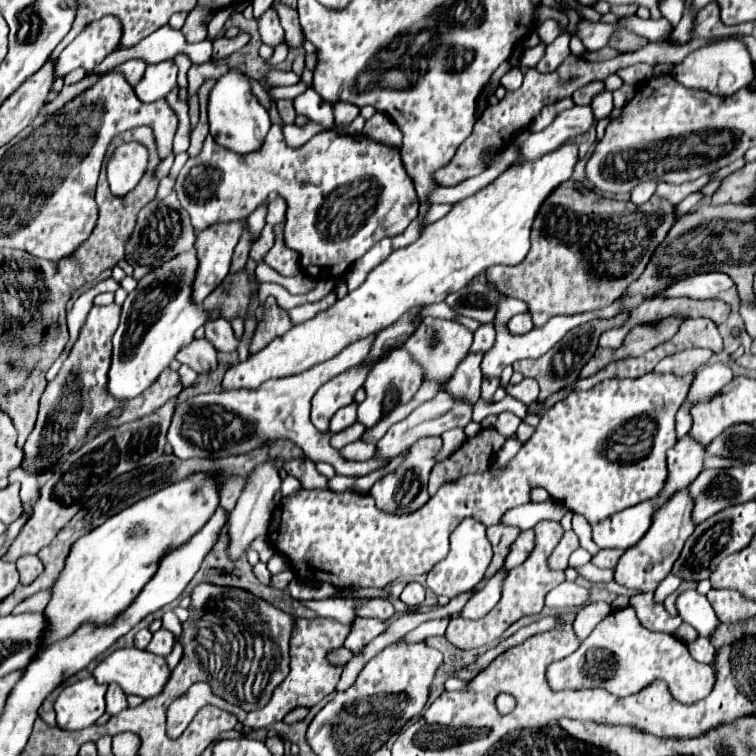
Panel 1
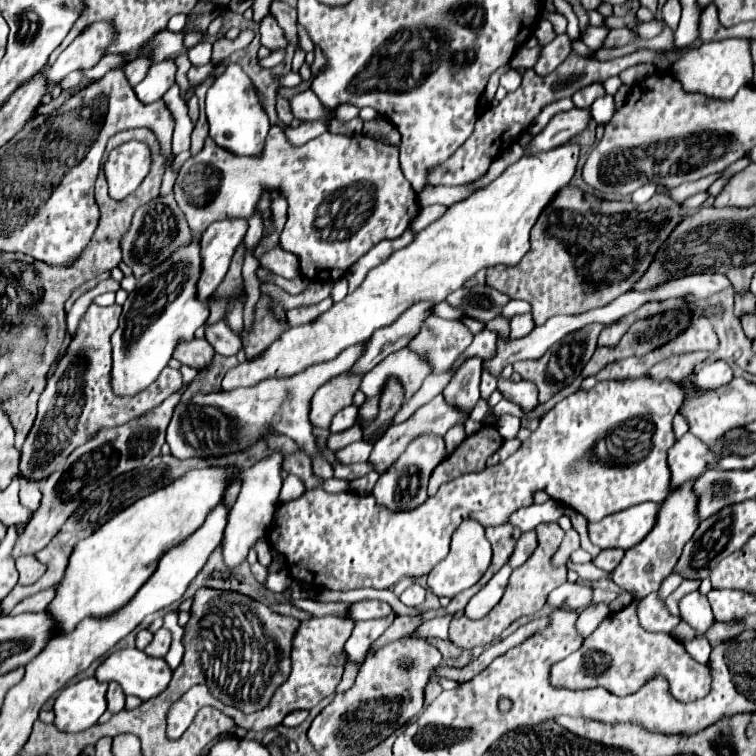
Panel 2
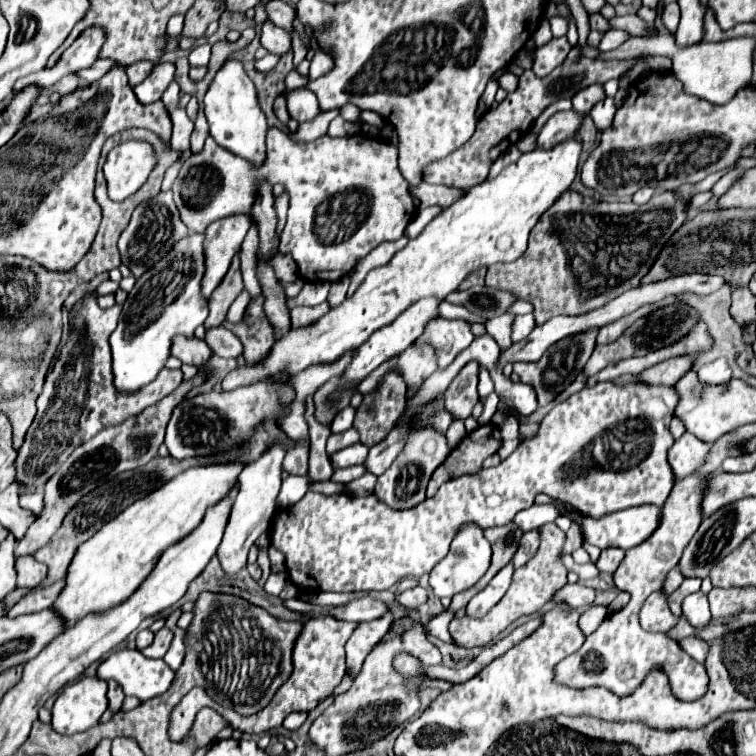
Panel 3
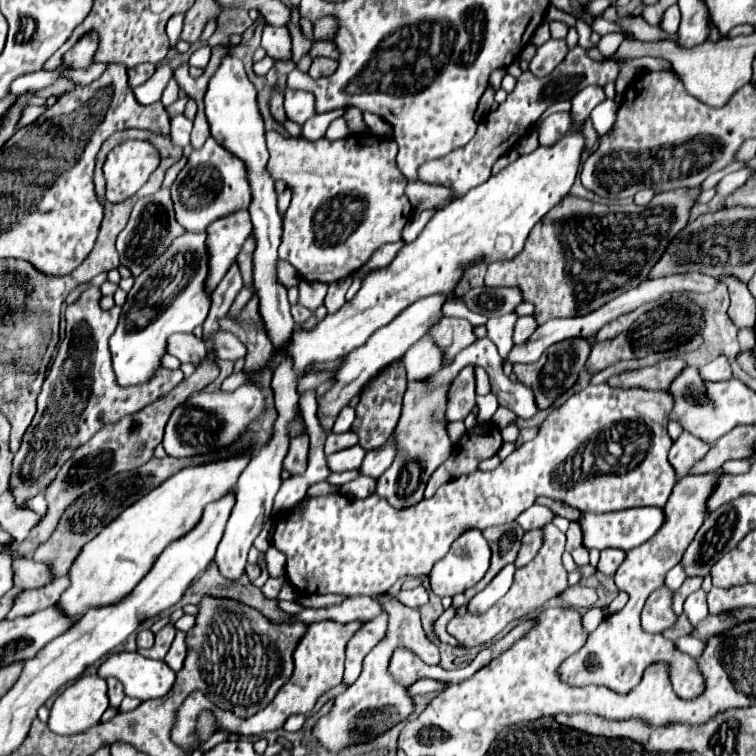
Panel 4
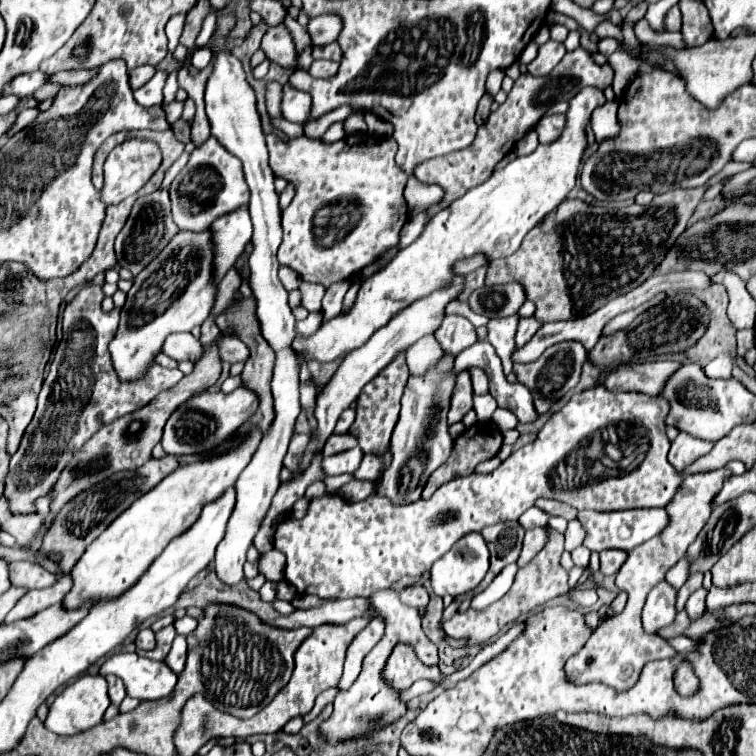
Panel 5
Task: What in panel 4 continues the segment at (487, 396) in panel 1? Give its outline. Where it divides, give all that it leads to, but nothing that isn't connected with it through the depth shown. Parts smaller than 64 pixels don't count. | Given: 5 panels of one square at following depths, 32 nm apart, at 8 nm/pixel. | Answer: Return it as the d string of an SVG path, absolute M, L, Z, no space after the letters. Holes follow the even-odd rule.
M476 368L476 394L478 396L484 396L488 394L492 388L490 388L490 378L486 374L484 368Z

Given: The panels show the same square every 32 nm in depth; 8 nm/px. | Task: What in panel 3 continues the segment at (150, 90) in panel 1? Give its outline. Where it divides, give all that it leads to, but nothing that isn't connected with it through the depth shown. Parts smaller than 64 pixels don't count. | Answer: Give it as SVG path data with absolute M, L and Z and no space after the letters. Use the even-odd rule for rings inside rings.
M158 62L152 68L150 76L142 84L138 84L138 88L134 88L136 90L136 98L142 104L152 104L152 102L160 100L164 90L174 80L174 72L176 72L176 66L172 62Z

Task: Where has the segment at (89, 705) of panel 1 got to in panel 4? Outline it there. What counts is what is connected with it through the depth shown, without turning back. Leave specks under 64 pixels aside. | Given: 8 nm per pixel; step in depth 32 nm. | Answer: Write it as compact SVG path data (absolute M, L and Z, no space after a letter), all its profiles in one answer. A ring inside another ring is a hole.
M80 676L68 684L52 704L48 726L56 734L86 732L100 722L106 708L106 680L98 676Z

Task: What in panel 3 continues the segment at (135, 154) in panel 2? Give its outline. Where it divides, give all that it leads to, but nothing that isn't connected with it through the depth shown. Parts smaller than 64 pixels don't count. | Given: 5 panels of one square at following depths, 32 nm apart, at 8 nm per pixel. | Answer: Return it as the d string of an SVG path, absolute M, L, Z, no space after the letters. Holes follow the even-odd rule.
M132 140L114 147L103 166L108 196L114 202L132 196L146 182L154 164L154 152L147 142Z

